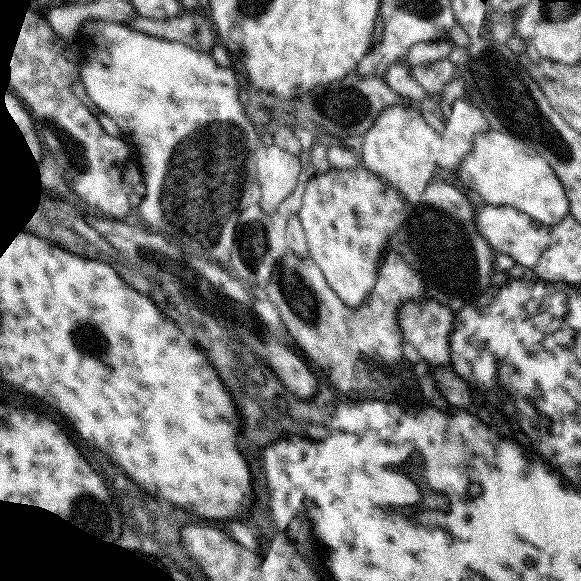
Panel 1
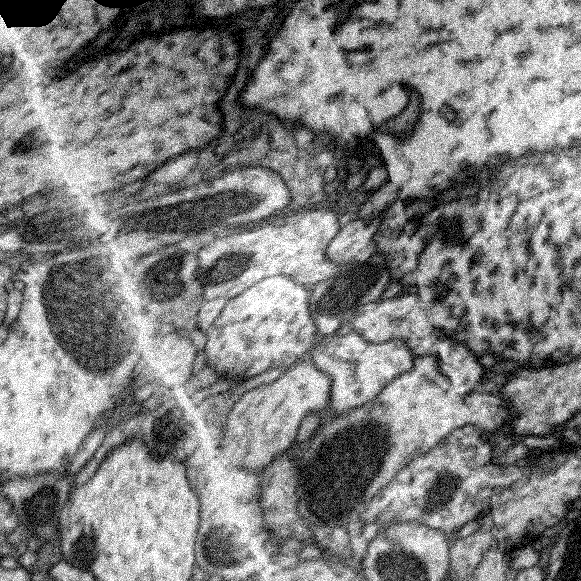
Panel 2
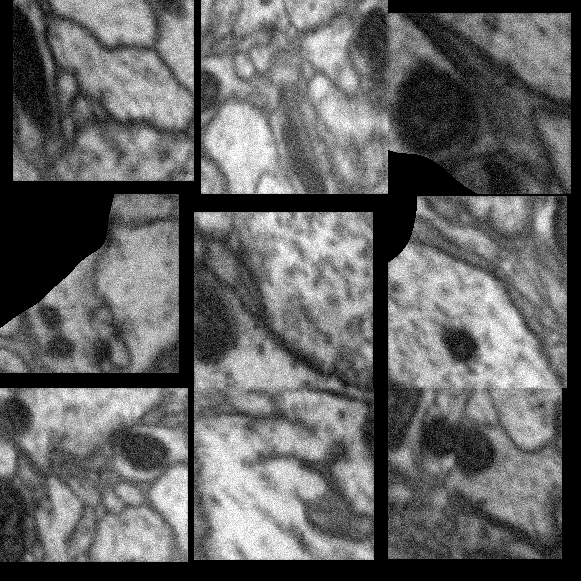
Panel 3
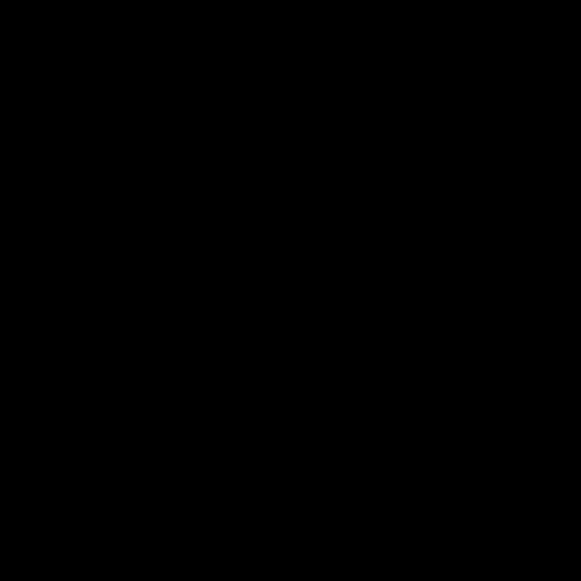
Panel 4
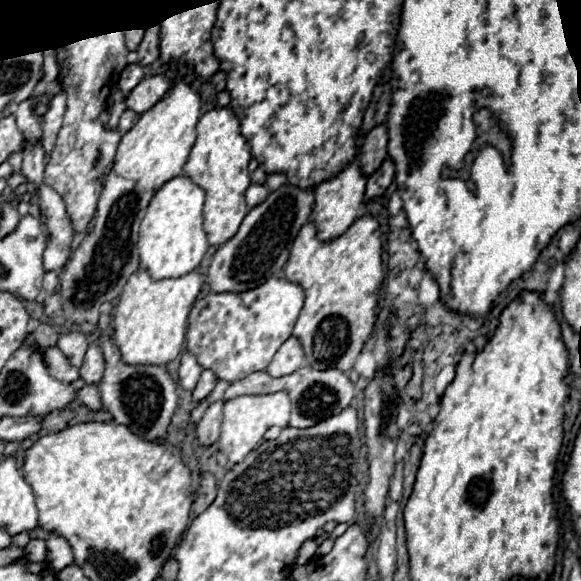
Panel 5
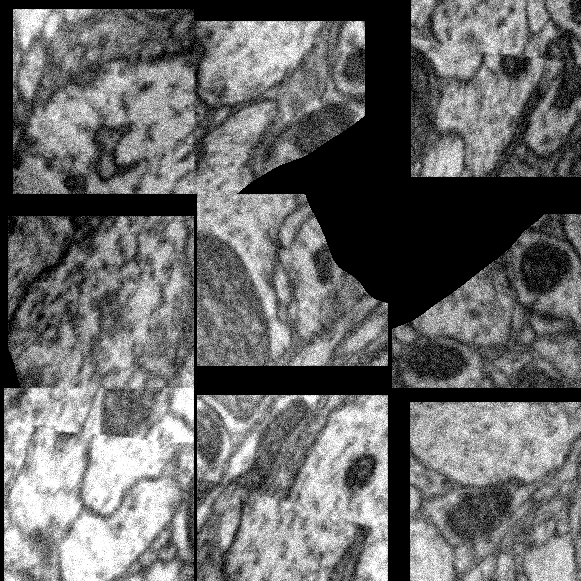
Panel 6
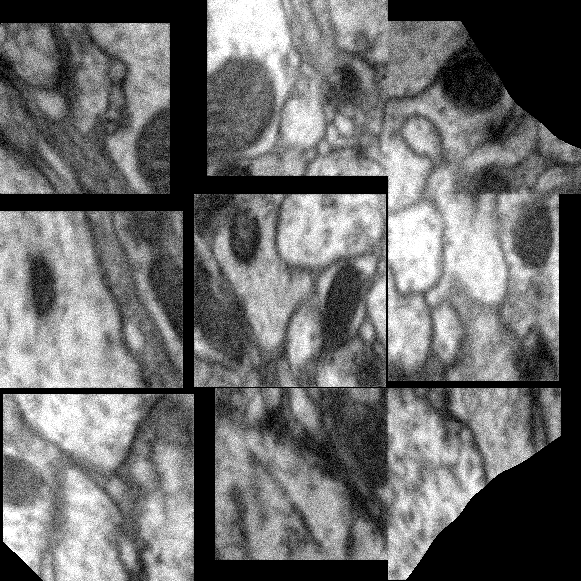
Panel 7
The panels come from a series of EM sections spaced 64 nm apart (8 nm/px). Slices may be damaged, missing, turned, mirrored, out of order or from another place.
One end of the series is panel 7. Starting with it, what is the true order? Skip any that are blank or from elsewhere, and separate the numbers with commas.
7, 2, 6, 1, 5, 3

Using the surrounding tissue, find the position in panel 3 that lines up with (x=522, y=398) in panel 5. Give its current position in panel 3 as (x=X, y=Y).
(x=521, y=22)

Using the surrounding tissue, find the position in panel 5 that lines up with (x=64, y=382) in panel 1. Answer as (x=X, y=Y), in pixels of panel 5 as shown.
(x=526, y=483)

